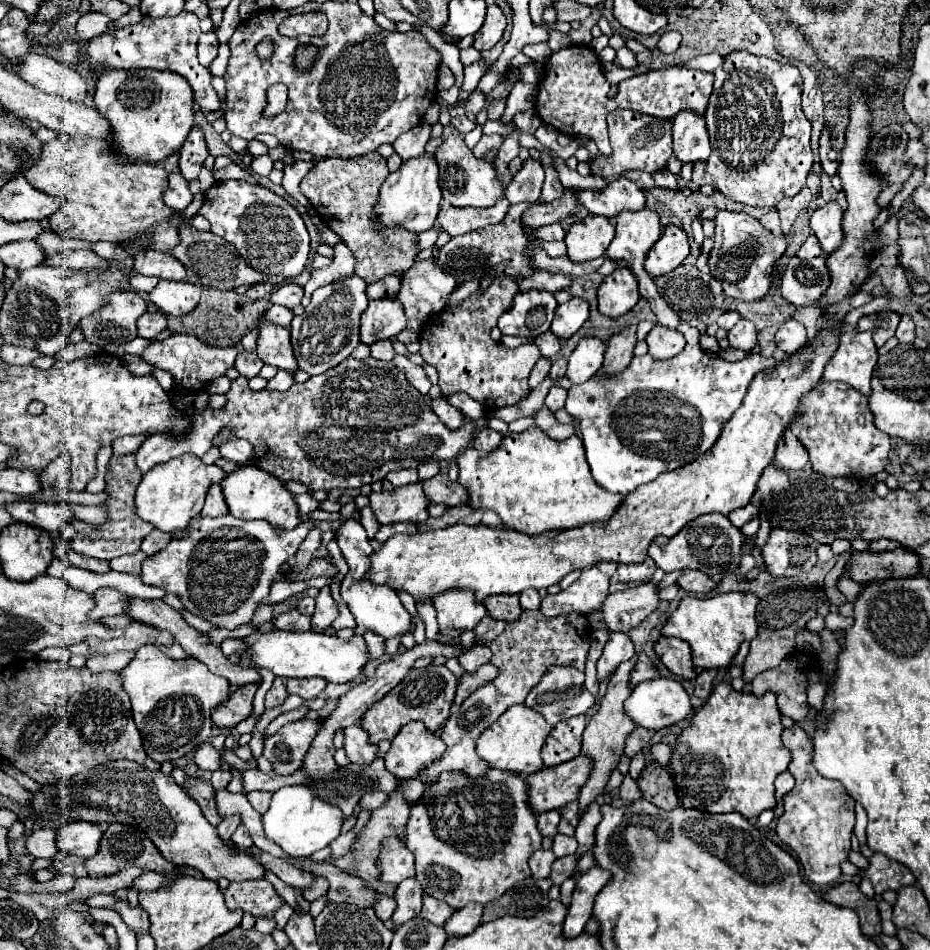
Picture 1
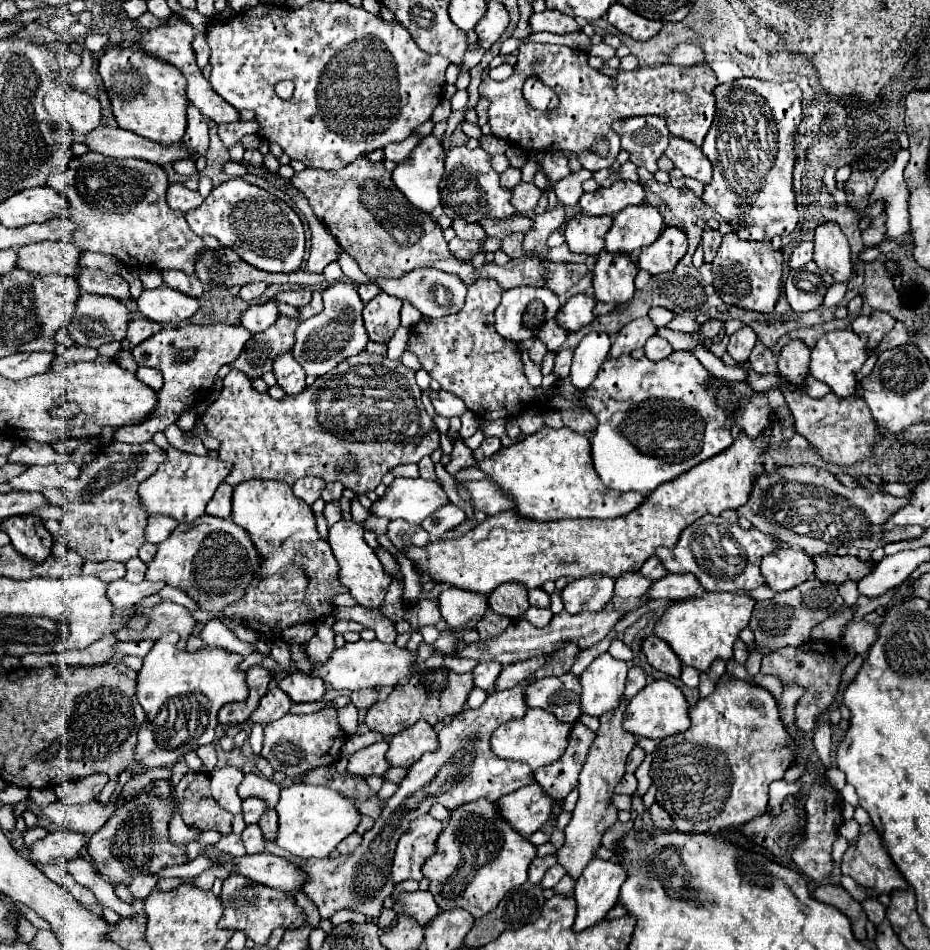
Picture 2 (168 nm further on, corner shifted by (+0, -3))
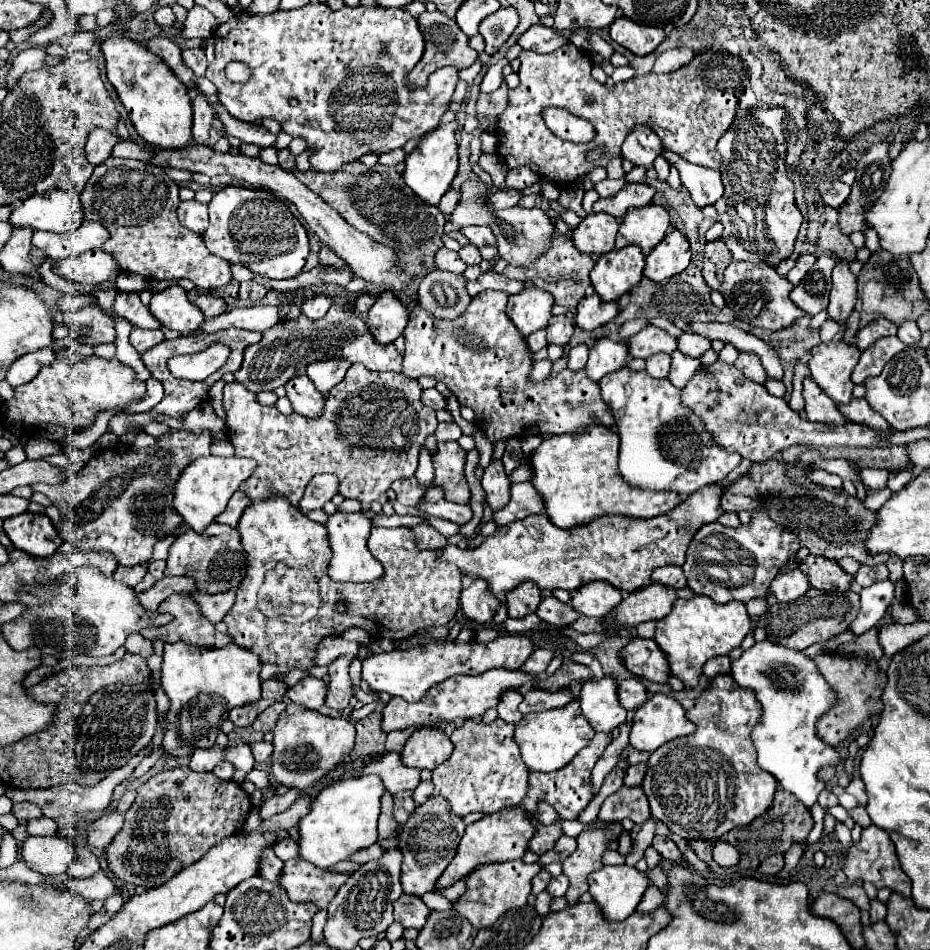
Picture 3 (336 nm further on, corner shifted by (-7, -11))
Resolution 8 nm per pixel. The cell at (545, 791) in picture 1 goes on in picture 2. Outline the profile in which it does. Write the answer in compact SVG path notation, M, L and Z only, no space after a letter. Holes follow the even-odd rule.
M539 783L525 785L515 793L501 797L497 805L501 805L501 813L505 813L505 819L513 829L525 833L525 837L541 829L557 809L557 801L547 795Z

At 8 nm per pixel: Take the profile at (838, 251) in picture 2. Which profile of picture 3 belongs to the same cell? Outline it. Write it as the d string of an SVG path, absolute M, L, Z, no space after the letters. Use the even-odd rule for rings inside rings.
M840 259L832 273L832 289L830 289L830 305L828 305L828 317L840 325L846 325L850 313L854 311L858 299L858 285L856 275L850 273L848 261Z

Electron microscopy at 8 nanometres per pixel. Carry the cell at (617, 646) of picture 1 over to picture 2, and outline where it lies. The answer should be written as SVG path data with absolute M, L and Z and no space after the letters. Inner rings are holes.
M601 653L601 655L587 667L587 671L581 675L581 685L583 685L581 709L583 709L583 713L593 715L593 717L601 717L601 715L607 713L609 709L615 709L615 707L619 705L621 695L623 695L625 677L627 677L627 663L621 661L621 659L615 659L611 653Z

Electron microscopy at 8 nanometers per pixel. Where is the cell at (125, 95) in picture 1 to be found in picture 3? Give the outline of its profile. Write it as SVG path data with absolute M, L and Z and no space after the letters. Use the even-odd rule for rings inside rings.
M106 37L100 41L106 59L106 77L126 107L138 135L158 149L182 149L192 139L192 103L186 87L172 69L144 45L128 37Z

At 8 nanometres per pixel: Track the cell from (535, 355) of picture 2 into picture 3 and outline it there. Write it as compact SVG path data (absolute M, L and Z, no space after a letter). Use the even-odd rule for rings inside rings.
M540 329L540 331L534 331L532 335L528 335L528 345L530 345L530 349L532 349L534 353L540 351L542 347L546 347L546 345L548 345L548 341L546 341L546 331Z

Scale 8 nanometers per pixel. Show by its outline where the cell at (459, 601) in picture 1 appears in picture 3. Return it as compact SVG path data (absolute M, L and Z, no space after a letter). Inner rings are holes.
M474 579L468 589L462 589L460 607L468 621L476 625L488 625L498 609L500 601L488 591L488 583L484 579Z

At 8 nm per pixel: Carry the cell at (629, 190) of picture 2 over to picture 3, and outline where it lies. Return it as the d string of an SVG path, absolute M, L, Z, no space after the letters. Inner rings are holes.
M626 183L614 197L606 197L606 199L598 199L594 203L594 213L608 213L614 217L624 217L624 213L630 207L644 207L652 201L654 197L654 187L646 185L646 183Z

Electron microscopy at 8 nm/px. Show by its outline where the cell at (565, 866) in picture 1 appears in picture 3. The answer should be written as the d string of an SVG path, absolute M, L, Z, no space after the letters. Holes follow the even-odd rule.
M560 875L560 877L554 877L550 881L550 885L546 887L546 891L552 895L552 897L562 897L568 889L568 877L566 875Z

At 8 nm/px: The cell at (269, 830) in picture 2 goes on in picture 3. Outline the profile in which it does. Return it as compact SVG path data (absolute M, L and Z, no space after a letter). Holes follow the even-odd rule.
M280 839L280 841L274 845L274 853L276 853L282 861L296 859L296 857L298 857L298 845L296 845L292 839Z

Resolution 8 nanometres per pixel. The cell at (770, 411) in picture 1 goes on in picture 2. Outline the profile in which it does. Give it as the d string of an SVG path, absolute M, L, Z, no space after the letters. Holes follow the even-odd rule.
M771 423L757 439L749 439L745 433L739 433L733 445L721 451L717 457L713 457L713 461L705 461L705 465L695 465L693 469L689 469L689 473L677 477L677 481L667 481L665 485L657 487L653 493L645 497L645 501L637 509L617 519L567 519L567 521L539 523L539 521L517 521L517 517L513 517L513 511L503 511L487 517L483 523L479 523L463 537L439 539L435 543L427 543L425 547L407 547L403 549L403 555L413 563L415 571L423 579L433 583L453 585L459 589L477 591L483 595L491 595L493 589L503 583L521 583L527 589L533 589L533 587L543 587L545 581L557 581L559 577L581 579L593 575L609 575L615 579L627 571L637 573L641 565L655 553L655 547L661 545L673 547L681 531L699 517L707 513L721 515L727 509L739 509L741 505L745 505L745 501L751 495L755 479L765 473L763 453L769 449L771 437L773 437Z

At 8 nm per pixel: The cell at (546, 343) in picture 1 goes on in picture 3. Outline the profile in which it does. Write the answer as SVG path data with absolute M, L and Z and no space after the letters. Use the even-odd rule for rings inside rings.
M558 315L558 317L552 317L548 327L548 343L556 343L556 345L566 345L572 337L572 331L574 331L574 321L568 317L568 315Z

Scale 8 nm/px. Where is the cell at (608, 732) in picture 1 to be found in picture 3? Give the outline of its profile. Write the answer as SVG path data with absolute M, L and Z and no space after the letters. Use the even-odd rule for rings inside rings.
M590 829L578 835L576 851L562 863L564 875L570 879L570 887L566 891L568 905L576 905L578 897L588 891L586 877L602 867L602 853L608 845L608 835L602 829Z

